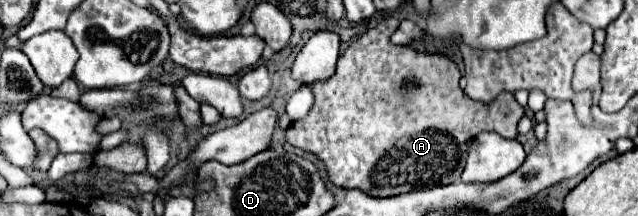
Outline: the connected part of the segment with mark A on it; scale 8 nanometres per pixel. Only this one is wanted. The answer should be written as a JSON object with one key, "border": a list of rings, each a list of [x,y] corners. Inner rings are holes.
{"border":[[[387,17],[351,43],[339,57],[335,75],[309,85],[315,95],[315,105],[309,115],[287,129],[287,141],[291,145],[315,153],[325,161],[329,179],[335,185],[345,189],[357,187],[375,197],[391,197],[459,181],[473,137],[481,131],[497,131],[507,139],[515,139],[519,135],[517,123],[525,115],[525,109],[511,93],[499,95],[489,105],[469,99],[459,87],[461,73],[449,57],[393,45],[389,35],[395,29],[397,19]]]}

